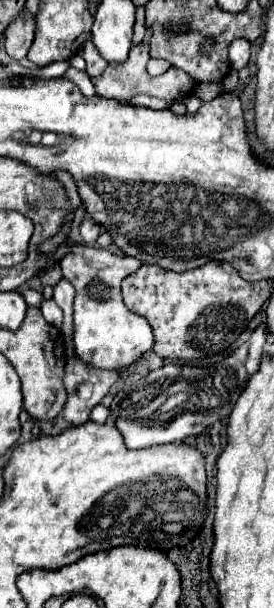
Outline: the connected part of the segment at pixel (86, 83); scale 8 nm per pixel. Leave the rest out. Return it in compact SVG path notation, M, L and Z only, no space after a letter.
M69 68L69 70L65 72L65 78L69 78L71 82L75 82L75 84L79 86L79 90L81 90L83 96L95 96L95 86L93 86L91 78L89 78L85 72L75 70L75 68Z

